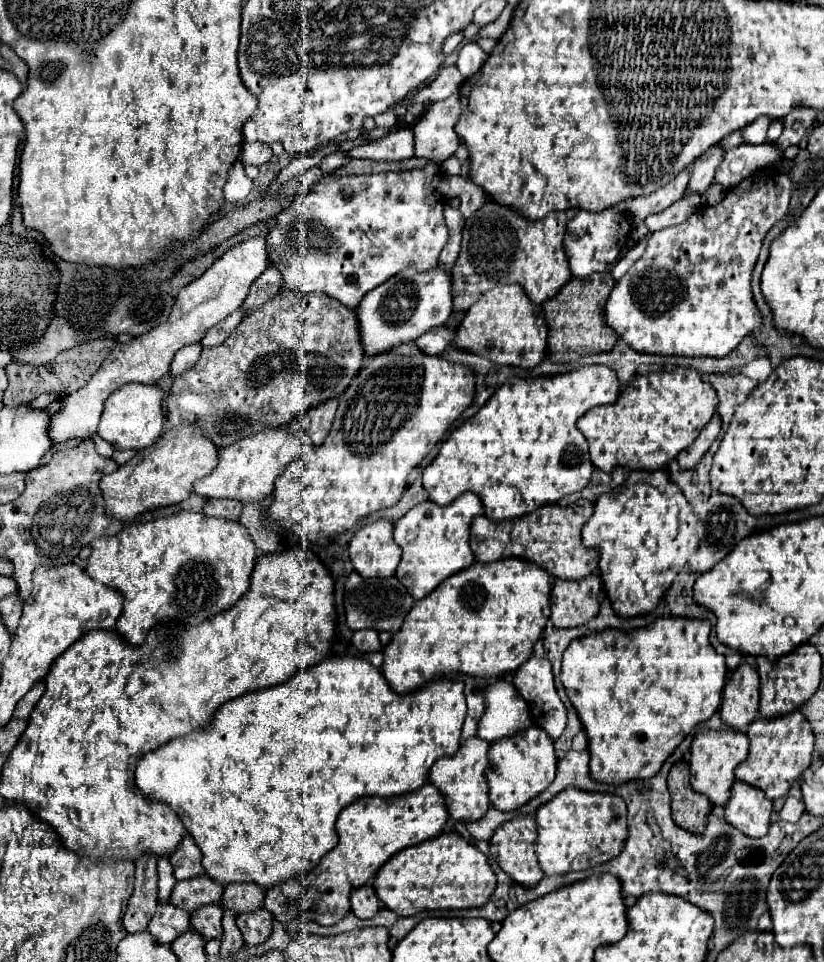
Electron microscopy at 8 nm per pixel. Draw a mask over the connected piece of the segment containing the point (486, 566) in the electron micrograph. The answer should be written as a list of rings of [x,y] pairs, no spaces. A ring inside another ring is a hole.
[[[500,559],[496,563],[472,563],[464,571],[448,577],[436,591],[416,601],[408,619],[384,647],[382,673],[392,691],[412,693],[436,675],[462,671],[474,677],[502,677],[516,671],[532,655],[534,643],[550,617],[550,575],[526,559]]]

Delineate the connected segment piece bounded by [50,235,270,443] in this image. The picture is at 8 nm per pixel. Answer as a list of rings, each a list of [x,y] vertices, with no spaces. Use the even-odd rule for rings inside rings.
[[[256,235],[238,243],[220,259],[216,259],[216,263],[212,263],[212,267],[200,279],[186,285],[178,293],[166,323],[154,327],[152,331],[140,337],[134,337],[128,345],[116,343],[108,359],[94,373],[88,385],[66,397],[64,407],[52,417],[52,425],[50,425],[52,441],[64,443],[74,437],[88,439],[96,435],[104,401],[112,391],[116,391],[126,383],[158,383],[158,379],[170,371],[170,363],[176,351],[186,345],[202,341],[204,333],[212,325],[216,325],[218,321],[228,317],[234,309],[238,309],[240,303],[244,303],[244,295],[248,295],[252,283],[258,279],[258,275],[264,273],[268,265],[270,265],[270,255],[268,255],[266,237],[262,235]]]

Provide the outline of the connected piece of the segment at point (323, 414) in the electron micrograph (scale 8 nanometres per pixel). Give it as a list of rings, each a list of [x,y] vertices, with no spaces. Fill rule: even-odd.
[[[328,399],[328,403],[320,403],[320,407],[312,407],[312,411],[306,411],[306,415],[300,417],[300,425],[304,427],[304,433],[312,445],[320,445],[326,439],[334,421],[336,407],[338,399]]]

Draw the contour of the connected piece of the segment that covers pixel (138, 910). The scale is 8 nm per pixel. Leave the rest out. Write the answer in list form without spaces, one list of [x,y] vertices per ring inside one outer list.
[[[140,855],[136,859],[136,881],[134,893],[128,901],[128,909],[124,913],[122,925],[128,933],[146,931],[158,903],[158,873],[156,873],[156,857]]]

